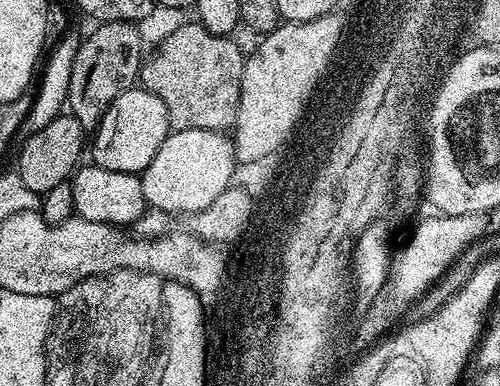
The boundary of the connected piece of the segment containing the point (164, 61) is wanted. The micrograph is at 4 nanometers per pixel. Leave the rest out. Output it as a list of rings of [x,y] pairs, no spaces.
[[[200,21],[185,23],[177,27],[157,47],[153,56],[141,64],[140,86],[155,93],[163,105],[167,105],[167,117],[173,131],[187,129],[205,129],[207,131],[228,132],[236,124],[239,109],[239,93],[243,81],[243,69],[247,58],[246,52],[240,51],[228,35],[211,33]]]

